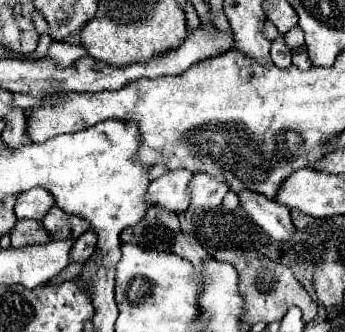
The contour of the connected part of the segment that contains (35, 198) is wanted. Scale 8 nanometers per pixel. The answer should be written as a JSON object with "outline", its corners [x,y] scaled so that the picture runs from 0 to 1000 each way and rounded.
{"outline":[[[104,563],[87,569],[87,581],[58,581],[52,605],[46,605],[46,654],[52,660],[104,660],[122,666],[122,654],[162,617],[157,593],[145,593],[145,581],[133,581],[133,569]]]}

